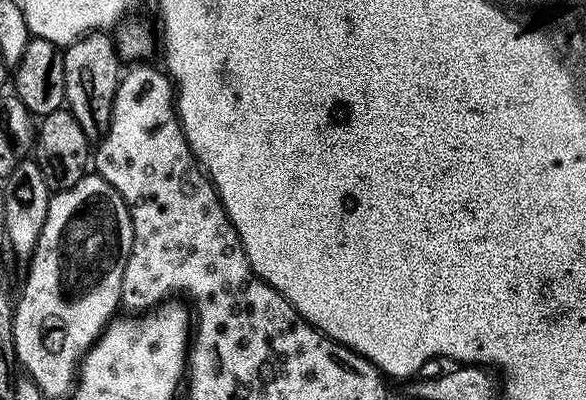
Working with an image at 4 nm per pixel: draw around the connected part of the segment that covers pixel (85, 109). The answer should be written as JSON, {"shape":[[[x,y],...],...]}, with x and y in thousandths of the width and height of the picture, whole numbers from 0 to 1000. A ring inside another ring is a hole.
{"shape":[[[157,83],[142,90],[128,108],[119,108],[106,130],[111,173],[111,260],[113,275],[131,293],[138,323],[145,323],[150,350],[162,353],[183,325],[200,213],[206,195],[206,150],[196,130],[196,108],[183,83]]]}

